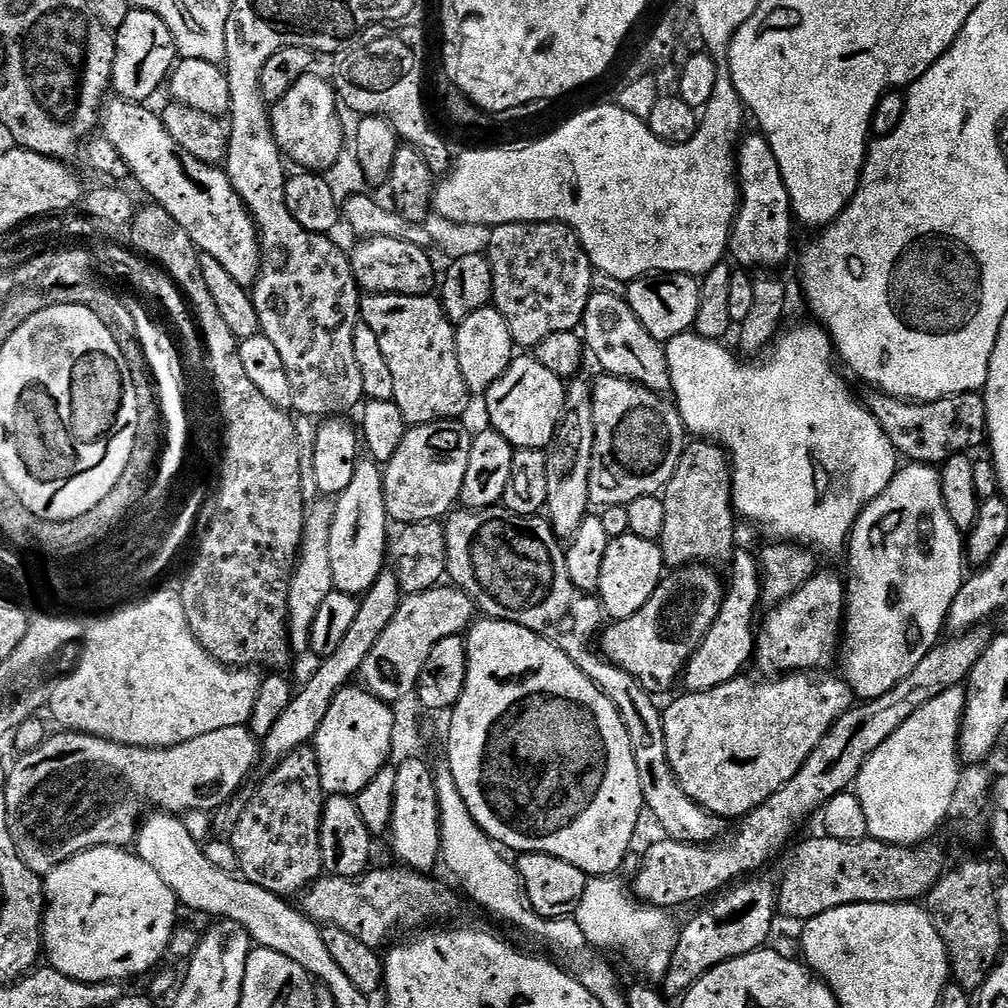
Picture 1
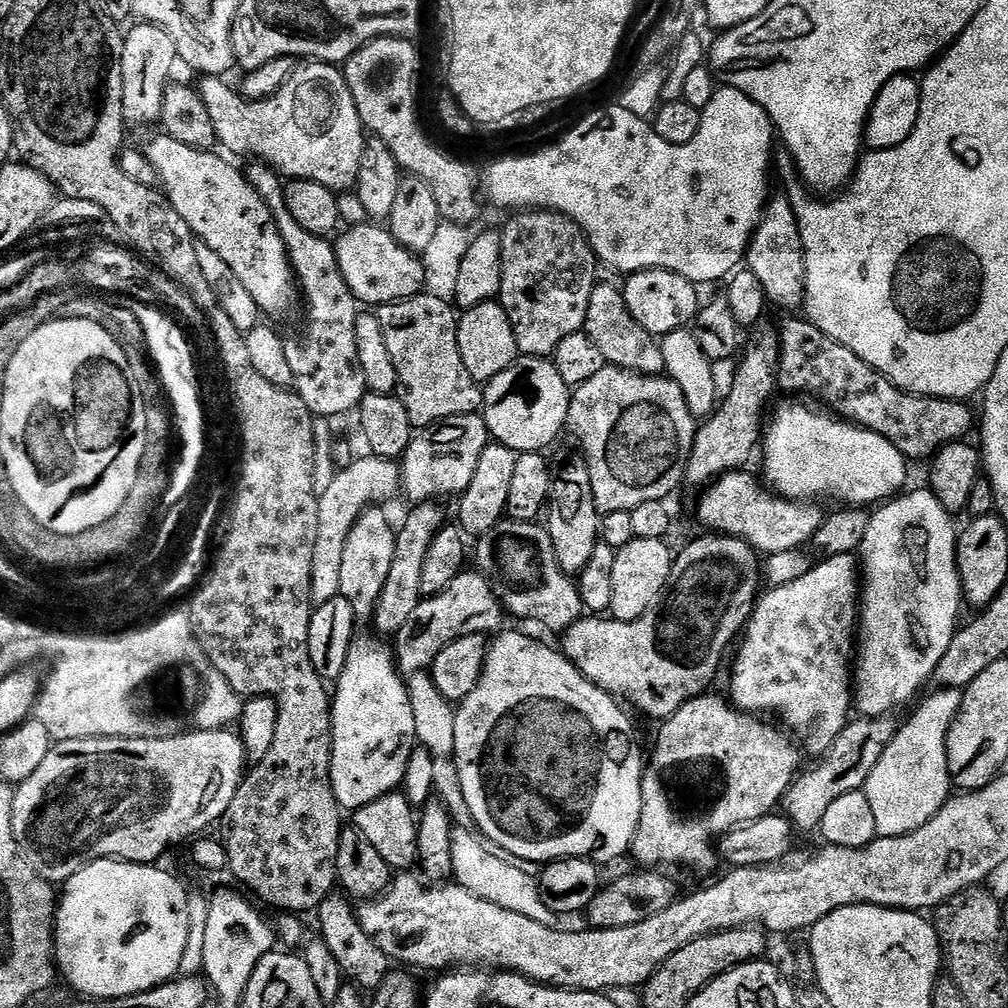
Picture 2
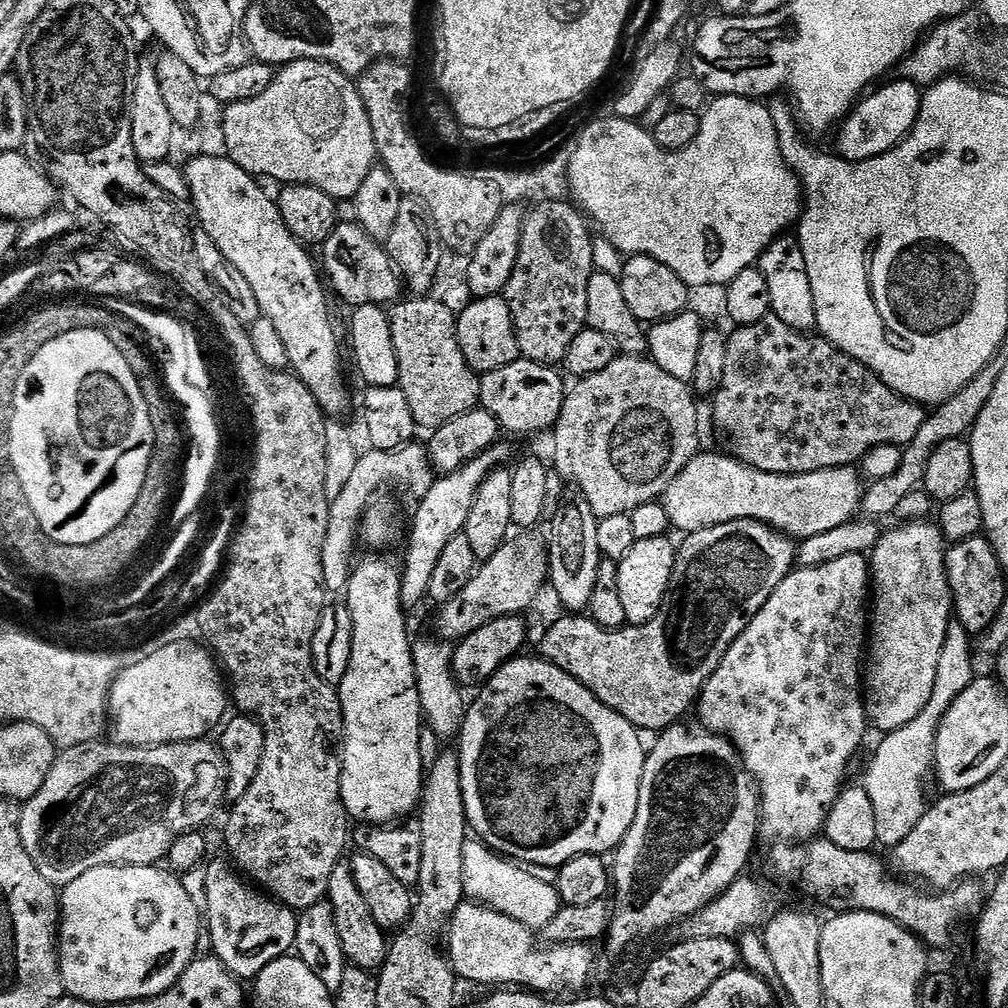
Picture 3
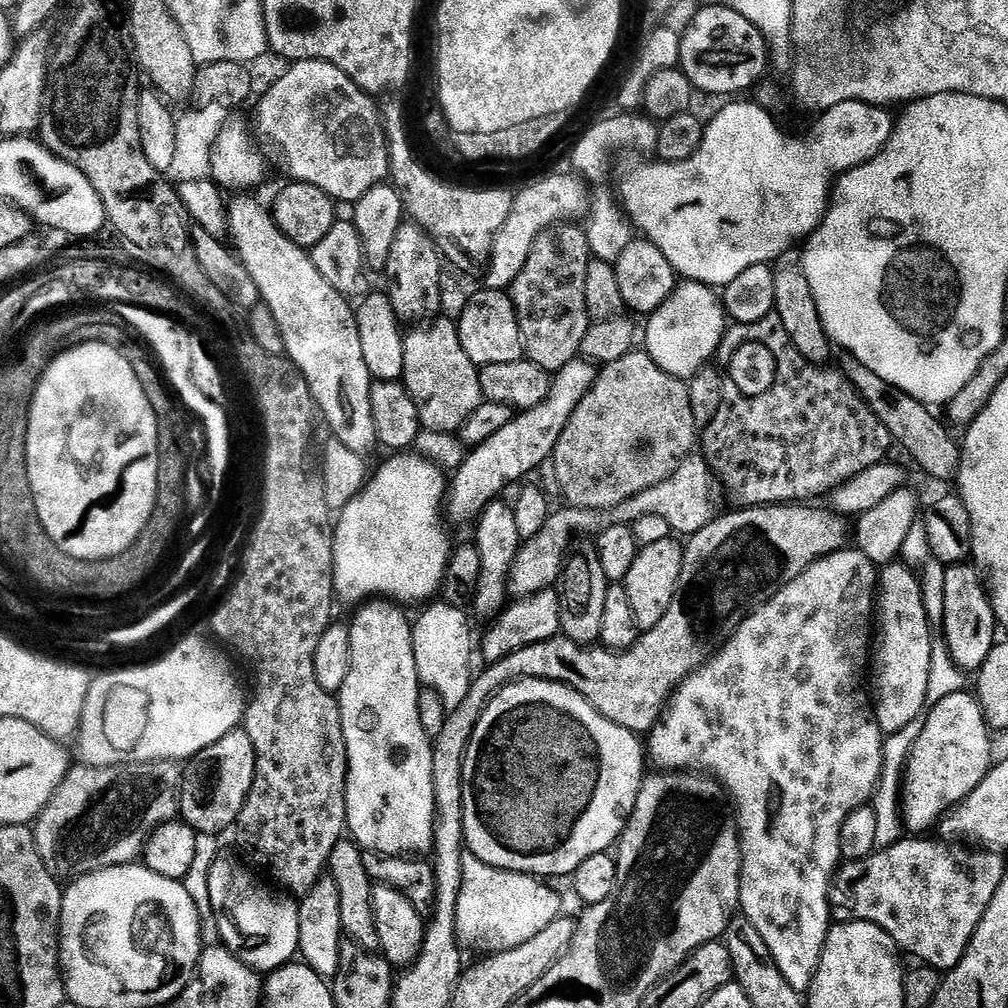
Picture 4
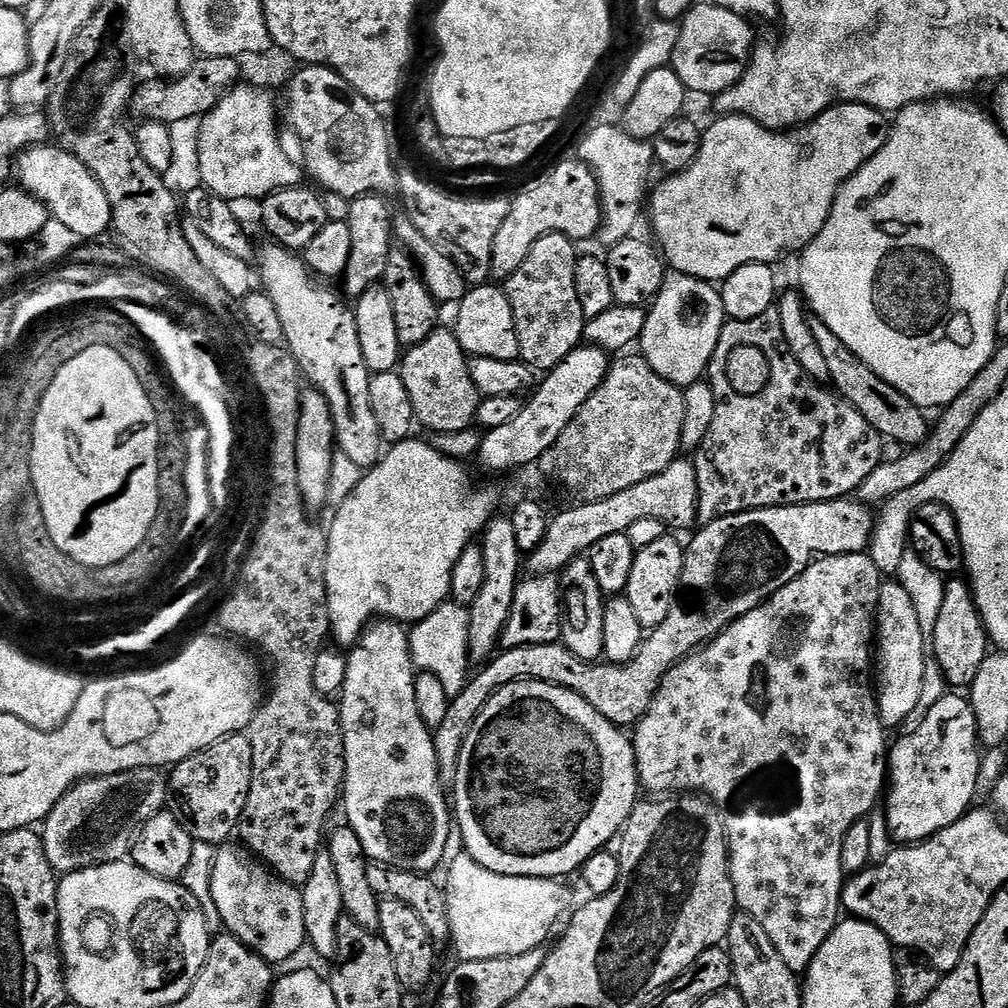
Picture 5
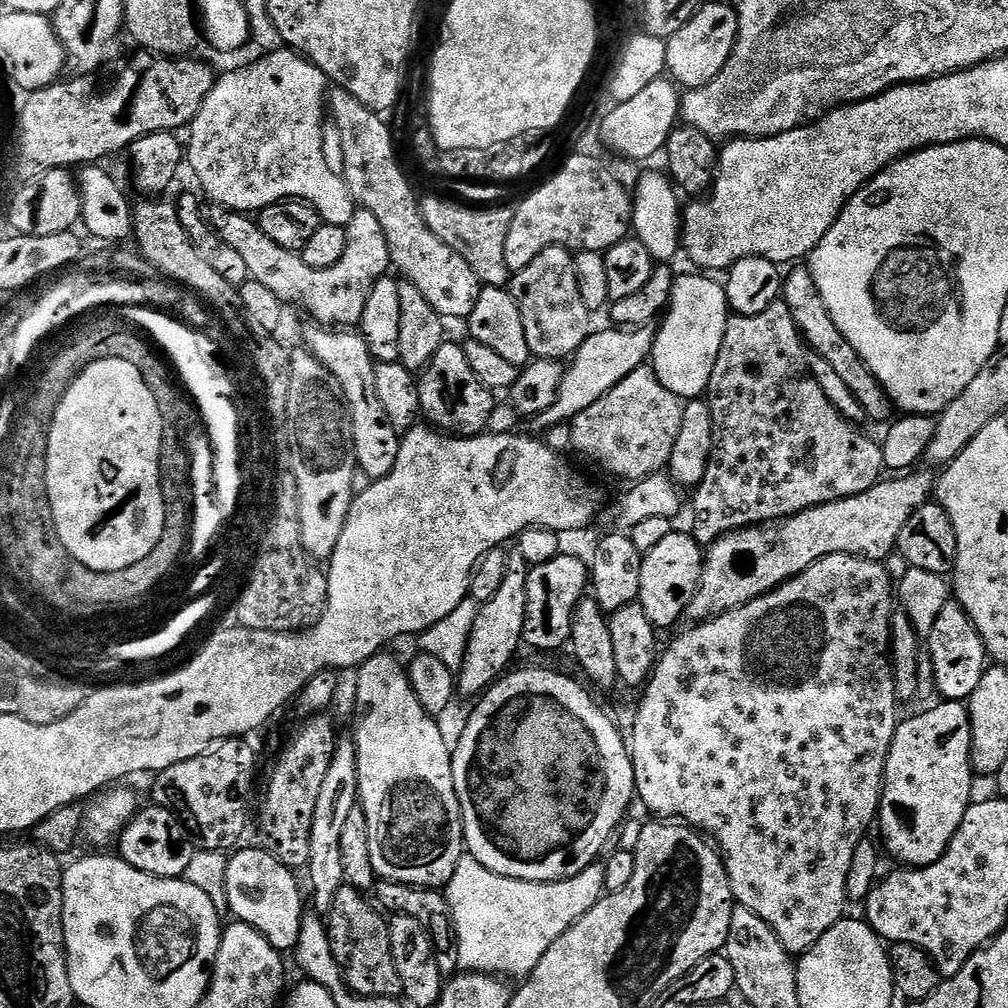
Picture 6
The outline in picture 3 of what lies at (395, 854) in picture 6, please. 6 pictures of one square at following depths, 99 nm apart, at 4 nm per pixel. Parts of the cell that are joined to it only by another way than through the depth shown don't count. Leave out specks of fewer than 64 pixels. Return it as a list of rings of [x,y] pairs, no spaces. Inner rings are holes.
[[[368,554],[352,569],[346,589],[346,603],[354,622],[354,642],[350,666],[338,686],[344,711],[340,793],[349,817],[360,824],[381,826],[400,822],[407,812],[415,813],[424,790],[426,769],[420,753],[422,713],[412,661],[413,637],[408,637],[408,620],[400,600],[400,573],[384,554]]]

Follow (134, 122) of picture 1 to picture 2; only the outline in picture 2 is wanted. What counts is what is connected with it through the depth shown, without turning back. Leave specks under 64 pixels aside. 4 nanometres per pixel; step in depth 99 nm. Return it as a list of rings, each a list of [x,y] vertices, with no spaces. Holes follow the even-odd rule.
[[[157,134],[146,147],[148,161],[154,166],[164,195],[174,210],[182,214],[193,236],[206,242],[238,274],[242,286],[258,302],[265,317],[288,316],[298,304],[298,281],[288,262],[282,234],[266,202],[250,186],[247,175],[216,154],[212,150],[191,148],[163,134]]]

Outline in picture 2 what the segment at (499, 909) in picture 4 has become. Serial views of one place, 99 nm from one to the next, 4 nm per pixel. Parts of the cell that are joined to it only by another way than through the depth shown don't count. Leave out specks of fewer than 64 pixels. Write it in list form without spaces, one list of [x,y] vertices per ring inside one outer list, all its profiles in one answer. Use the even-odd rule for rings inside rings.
[[[465,828],[452,829],[452,876],[455,883],[460,884],[470,894],[478,894],[478,898],[486,898],[486,902],[494,902],[494,906],[502,906],[506,910],[514,910],[514,914],[526,914],[526,918],[534,918],[534,922],[552,924],[554,913],[544,905],[544,896],[535,875],[527,872],[527,867],[516,862],[503,864],[495,851],[487,852],[485,841],[476,832]]]

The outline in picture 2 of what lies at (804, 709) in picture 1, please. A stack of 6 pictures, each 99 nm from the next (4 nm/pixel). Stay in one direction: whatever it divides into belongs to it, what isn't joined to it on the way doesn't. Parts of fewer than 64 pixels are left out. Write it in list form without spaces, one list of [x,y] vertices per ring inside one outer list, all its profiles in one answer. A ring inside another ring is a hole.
[[[705,694],[694,698],[690,702],[686,702],[673,714],[659,725],[660,733],[656,736],[656,749],[653,750],[652,756],[650,752],[650,763],[644,770],[644,781],[642,782],[642,814],[640,821],[636,827],[636,833],[632,839],[632,847],[630,856],[637,860],[640,866],[668,866],[664,864],[689,864],[696,872],[712,872],[718,865],[718,852],[715,847],[712,848],[708,843],[715,841],[721,836],[725,836],[730,830],[734,830],[743,824],[754,822],[758,818],[769,815],[773,811],[772,808],[783,801],[788,788],[792,785],[792,781],[796,779],[801,771],[800,752],[796,749],[796,744],[791,740],[793,737],[789,735],[783,727],[775,728],[772,724],[763,724],[759,715],[751,712],[741,712],[737,710],[727,699],[724,700],[720,696],[712,696],[713,694]]]

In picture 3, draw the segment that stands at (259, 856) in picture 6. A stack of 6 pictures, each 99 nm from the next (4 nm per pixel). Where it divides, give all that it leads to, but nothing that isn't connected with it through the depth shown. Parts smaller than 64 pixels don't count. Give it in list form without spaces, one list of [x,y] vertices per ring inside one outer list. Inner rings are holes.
[[[209,859],[205,867],[206,931],[213,939],[212,952],[216,959],[221,960],[233,976],[255,978],[270,962],[293,951],[297,913],[245,882],[237,869],[222,859]]]

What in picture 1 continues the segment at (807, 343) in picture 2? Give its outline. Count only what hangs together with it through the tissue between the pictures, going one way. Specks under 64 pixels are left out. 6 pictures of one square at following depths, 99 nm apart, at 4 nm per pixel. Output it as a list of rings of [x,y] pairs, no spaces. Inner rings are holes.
[[[879,390],[869,391],[866,407],[872,411],[878,426],[890,438],[897,453],[913,464],[942,466],[950,458],[971,453],[971,448],[988,439],[986,402],[980,392],[958,394],[947,400],[913,402],[898,396],[888,396]]]

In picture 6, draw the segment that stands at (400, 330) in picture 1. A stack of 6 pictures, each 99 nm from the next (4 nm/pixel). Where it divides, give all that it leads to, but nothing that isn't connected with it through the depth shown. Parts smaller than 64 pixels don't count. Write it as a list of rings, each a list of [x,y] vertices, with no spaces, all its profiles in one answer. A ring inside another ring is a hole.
[[[444,343],[430,358],[427,368],[419,373],[420,411],[431,427],[458,437],[478,436],[487,429],[490,414],[496,409],[497,397],[478,382],[470,362],[466,362],[463,347]]]

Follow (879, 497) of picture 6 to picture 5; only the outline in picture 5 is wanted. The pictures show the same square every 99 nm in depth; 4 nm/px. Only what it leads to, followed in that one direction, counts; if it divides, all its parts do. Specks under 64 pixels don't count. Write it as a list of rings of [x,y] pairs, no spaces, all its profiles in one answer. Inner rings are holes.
[[[856,498],[843,500],[827,500],[817,504],[784,504],[781,508],[763,508],[753,512],[734,514],[730,518],[718,518],[714,522],[703,525],[700,533],[693,538],[682,552],[680,569],[680,595],[676,605],[670,610],[666,622],[657,624],[645,635],[644,645],[629,664],[610,664],[607,662],[589,662],[578,658],[578,654],[570,654],[563,642],[555,644],[539,644],[538,646],[518,646],[505,648],[483,665],[480,673],[469,679],[462,694],[451,697],[448,701],[446,718],[442,726],[434,730],[432,741],[440,767],[440,782],[445,786],[455,785],[458,778],[458,758],[462,758],[462,746],[478,718],[478,714],[490,702],[500,688],[519,680],[537,680],[547,684],[557,684],[560,688],[578,694],[602,718],[606,718],[617,726],[634,726],[650,710],[650,702],[654,702],[654,694],[658,690],[660,680],[675,664],[685,660],[693,652],[709,644],[718,634],[722,634],[734,621],[750,614],[759,604],[765,604],[782,586],[794,582],[803,572],[822,556],[845,556],[855,552],[864,552],[872,540],[876,520],[869,505]]]

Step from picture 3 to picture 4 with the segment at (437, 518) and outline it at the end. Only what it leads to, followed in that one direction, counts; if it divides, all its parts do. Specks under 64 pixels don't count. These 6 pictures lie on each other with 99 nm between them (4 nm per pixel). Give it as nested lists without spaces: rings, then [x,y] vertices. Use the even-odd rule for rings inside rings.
[[[571,360],[552,376],[548,396],[542,403],[513,415],[511,422],[502,426],[494,438],[486,438],[486,442],[465,455],[459,470],[451,473],[446,488],[446,510],[448,506],[448,516],[454,523],[475,521],[480,511],[503,493],[500,492],[503,488],[510,487],[515,480],[523,481],[528,478],[523,476],[530,475],[539,464],[547,465],[551,461],[558,438],[566,422],[570,422],[570,414],[595,382],[597,371],[597,365],[589,364],[587,360]]]

